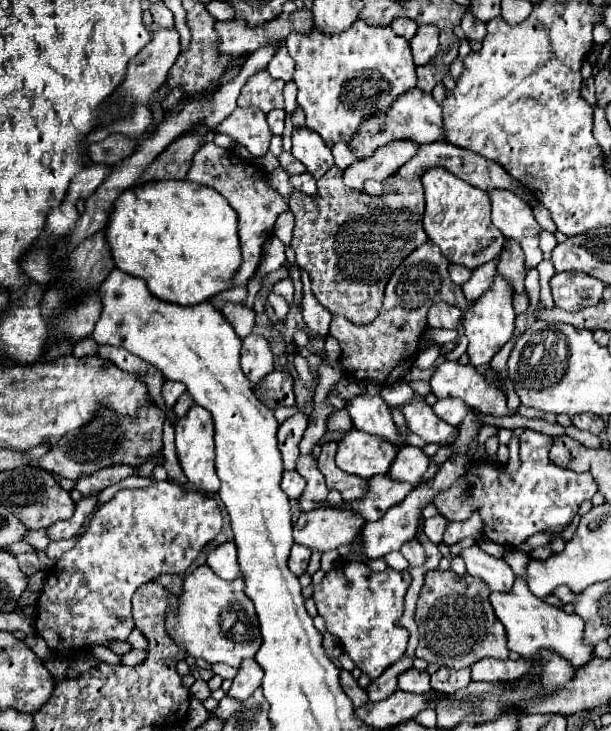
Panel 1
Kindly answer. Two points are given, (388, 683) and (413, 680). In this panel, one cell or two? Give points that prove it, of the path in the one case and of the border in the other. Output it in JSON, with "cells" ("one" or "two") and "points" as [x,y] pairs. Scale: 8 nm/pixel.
{"cells":"two","points":[[399,690],[399,678],[403,674],[405,674],[406,671],[409,671],[413,668]]}

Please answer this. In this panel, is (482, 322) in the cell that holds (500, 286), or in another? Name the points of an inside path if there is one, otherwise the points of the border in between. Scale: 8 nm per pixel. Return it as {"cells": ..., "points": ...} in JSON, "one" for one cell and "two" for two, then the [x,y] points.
{"cells":"one","points":[[495,307]]}

